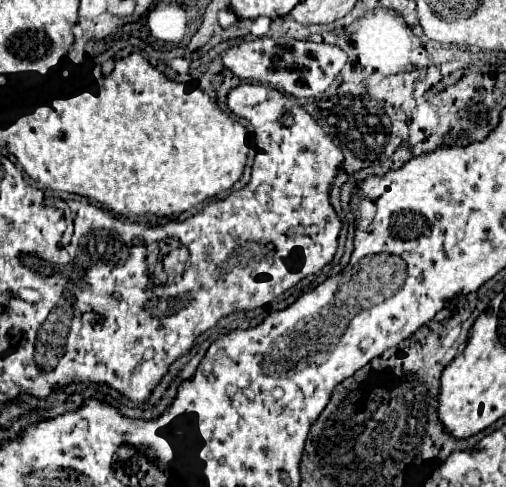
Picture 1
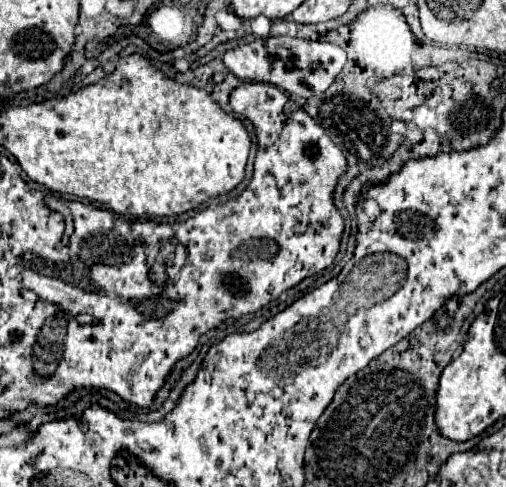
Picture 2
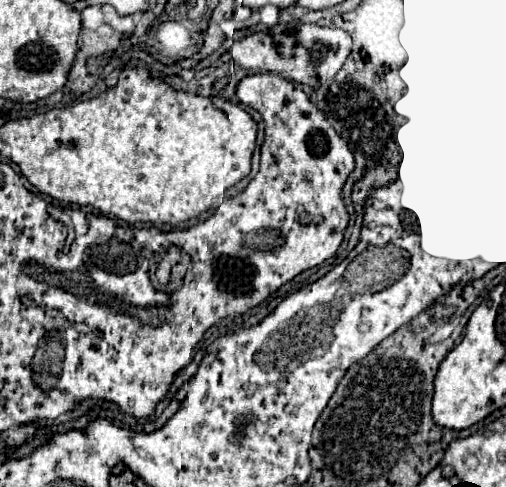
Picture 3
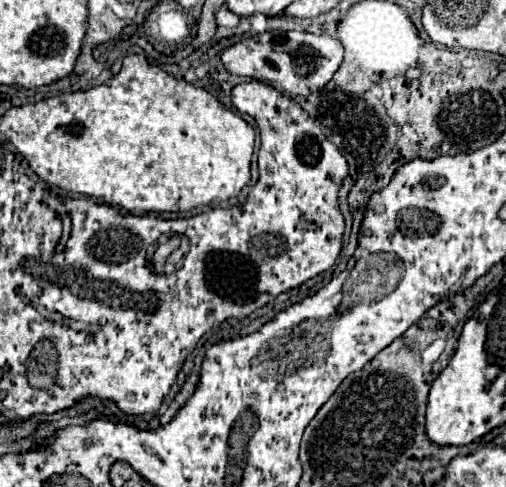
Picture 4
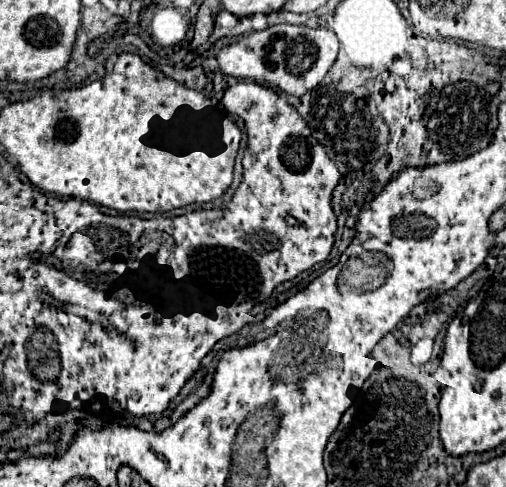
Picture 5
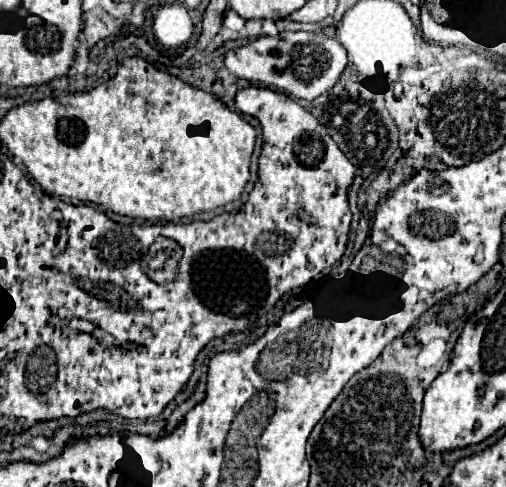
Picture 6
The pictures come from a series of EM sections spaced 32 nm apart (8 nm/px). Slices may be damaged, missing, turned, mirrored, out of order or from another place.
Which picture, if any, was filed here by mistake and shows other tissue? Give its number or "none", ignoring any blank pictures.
none

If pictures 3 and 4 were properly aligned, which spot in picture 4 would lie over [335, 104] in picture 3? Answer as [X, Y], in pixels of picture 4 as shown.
[326, 111]

